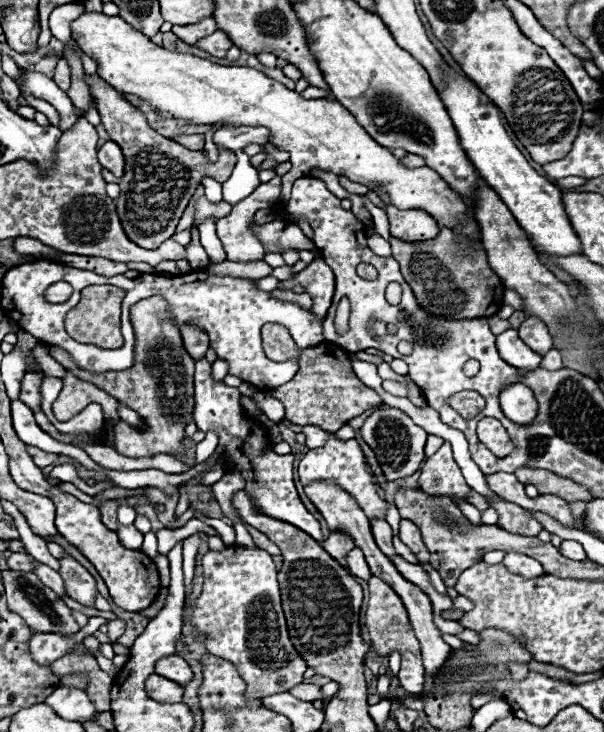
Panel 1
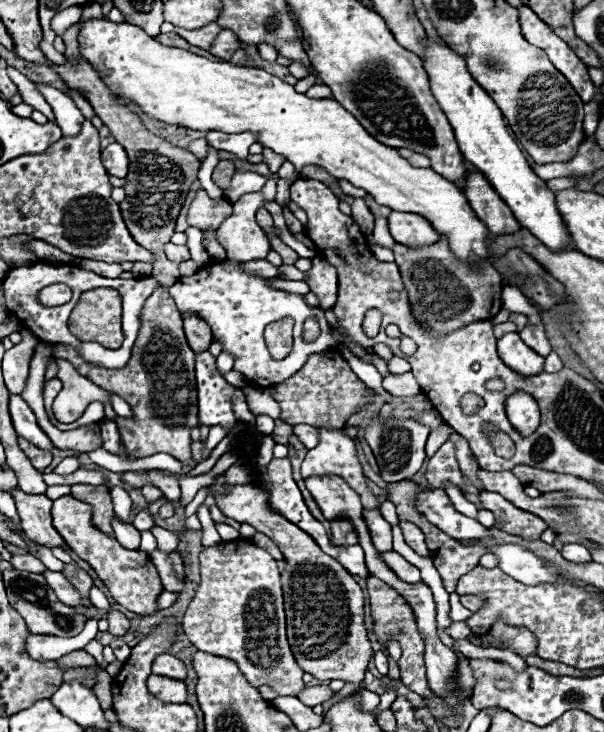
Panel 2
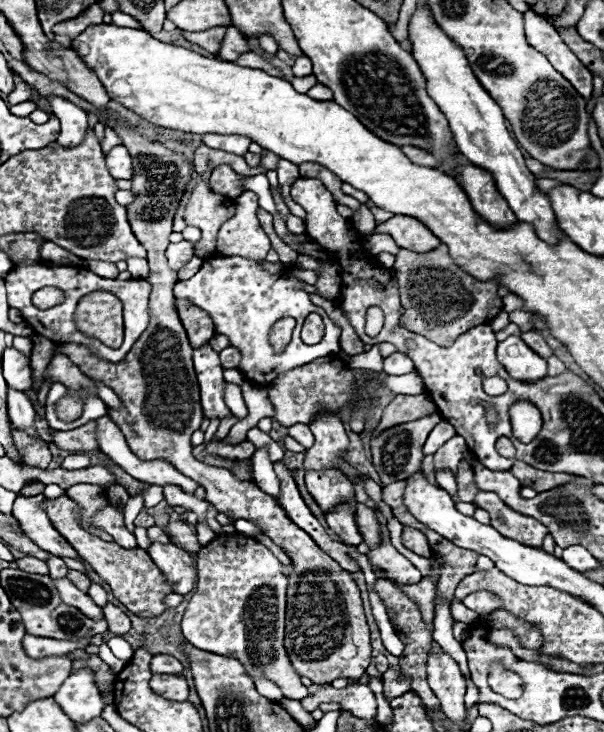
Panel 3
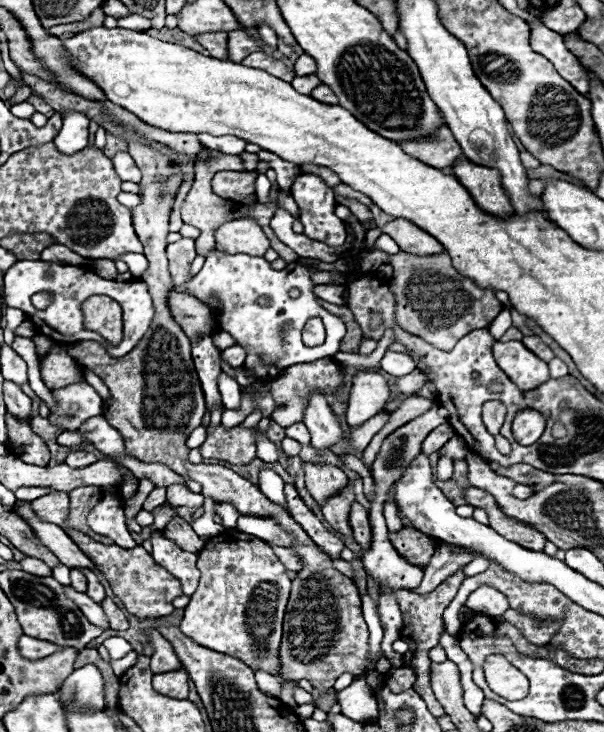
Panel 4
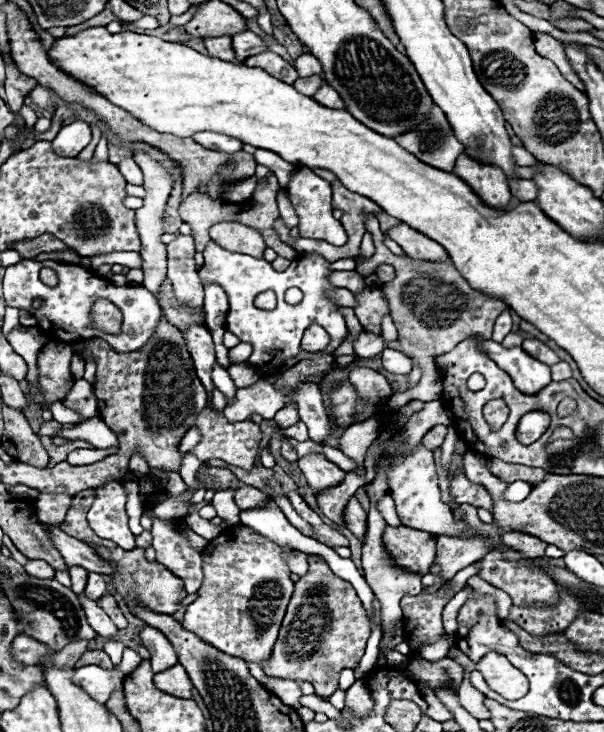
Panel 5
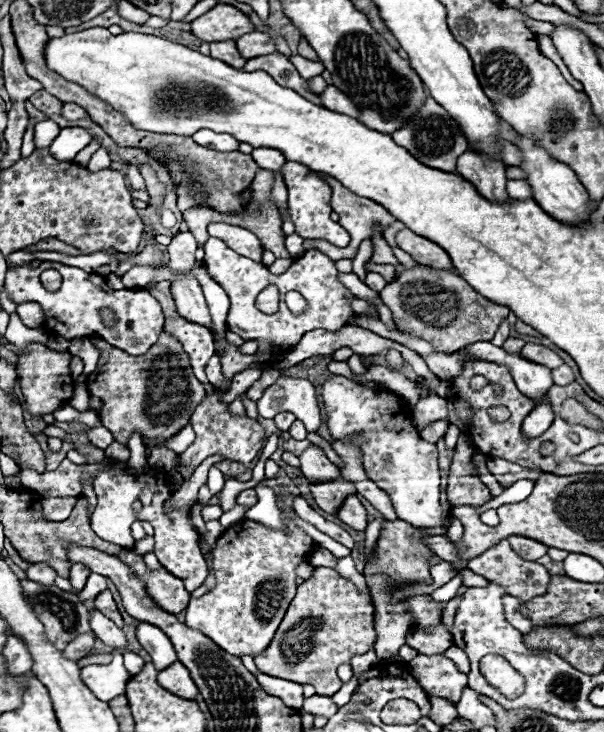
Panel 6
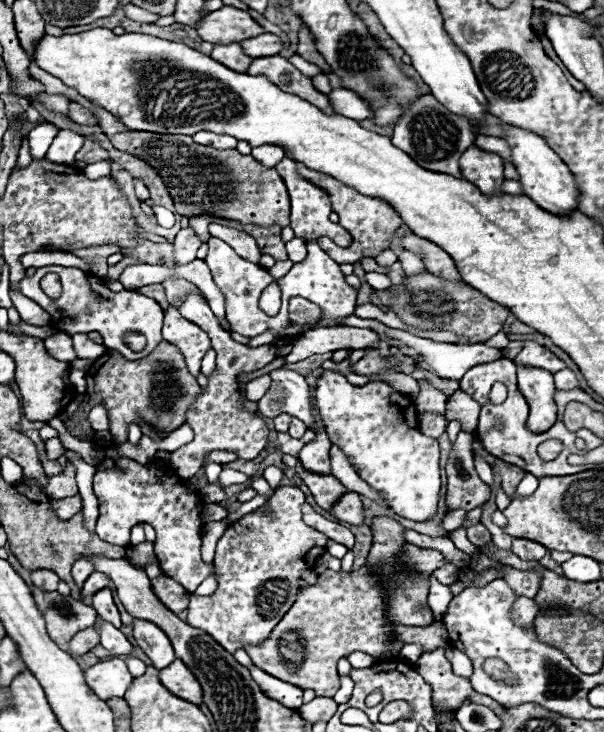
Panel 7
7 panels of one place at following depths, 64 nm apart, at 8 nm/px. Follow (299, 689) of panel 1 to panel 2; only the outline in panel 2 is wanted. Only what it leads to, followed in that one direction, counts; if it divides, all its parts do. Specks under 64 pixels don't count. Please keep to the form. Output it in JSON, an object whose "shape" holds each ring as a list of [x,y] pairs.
{"shape":[[[312,686],[312,688],[304,688],[304,692],[300,692],[298,694],[298,698],[306,704],[306,706],[310,706],[310,708],[314,708],[316,704],[322,704],[322,702],[326,702],[328,698],[332,698],[335,693],[328,688],[328,686]]]}

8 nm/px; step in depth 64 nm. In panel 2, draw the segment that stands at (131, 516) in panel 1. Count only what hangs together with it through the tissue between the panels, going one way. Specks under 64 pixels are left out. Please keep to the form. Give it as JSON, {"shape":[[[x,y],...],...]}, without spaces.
{"shape":[[[117,486],[110,489],[110,496],[115,515],[123,522],[129,522],[133,504],[129,494]]]}

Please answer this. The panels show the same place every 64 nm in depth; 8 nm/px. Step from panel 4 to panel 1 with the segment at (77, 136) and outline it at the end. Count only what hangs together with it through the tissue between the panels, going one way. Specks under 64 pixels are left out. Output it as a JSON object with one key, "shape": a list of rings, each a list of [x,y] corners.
{"shape":[[[26,72],[26,80],[20,86],[20,90],[24,94],[32,94],[36,98],[50,102],[56,108],[56,112],[60,114],[60,130],[70,130],[76,124],[76,120],[80,118],[72,100],[68,98],[68,94],[64,90],[60,90],[54,80],[46,78],[40,72]]]}

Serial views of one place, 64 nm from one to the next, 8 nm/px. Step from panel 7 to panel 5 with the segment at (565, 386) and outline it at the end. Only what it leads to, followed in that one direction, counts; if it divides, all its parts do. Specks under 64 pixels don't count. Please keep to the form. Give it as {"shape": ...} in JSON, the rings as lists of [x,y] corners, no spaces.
{"shape":[[[558,362],[558,364],[552,366],[552,380],[564,382],[568,378],[572,378],[572,370],[570,370],[570,366],[566,362]]]}

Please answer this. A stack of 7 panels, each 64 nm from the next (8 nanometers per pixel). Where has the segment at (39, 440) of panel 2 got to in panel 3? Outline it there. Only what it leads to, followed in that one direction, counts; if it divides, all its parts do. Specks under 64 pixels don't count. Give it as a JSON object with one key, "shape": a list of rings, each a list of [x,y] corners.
{"shape":[[[8,388],[8,416],[16,428],[28,432],[30,436],[38,436],[34,428],[36,412],[32,408],[32,402],[24,392],[16,388]]]}

